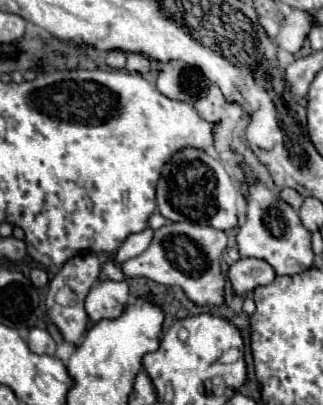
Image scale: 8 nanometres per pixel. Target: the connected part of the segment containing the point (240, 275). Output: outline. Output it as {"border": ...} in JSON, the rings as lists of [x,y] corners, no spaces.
{"border":[[[238,259],[228,269],[228,281],[234,295],[248,295],[260,285],[270,285],[276,279],[274,267],[264,259]]]}

